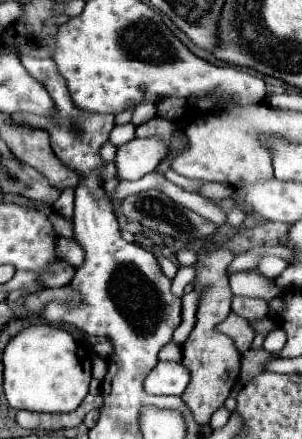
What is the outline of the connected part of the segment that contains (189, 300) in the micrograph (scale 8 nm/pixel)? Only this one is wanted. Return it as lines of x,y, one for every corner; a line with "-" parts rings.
192,291
192,293
186,293
182,297
182,323
178,325
178,329
174,331
174,343
182,345
190,331
194,329
194,323
196,323
196,311
198,311
198,303
200,303
200,297
202,297
202,291

